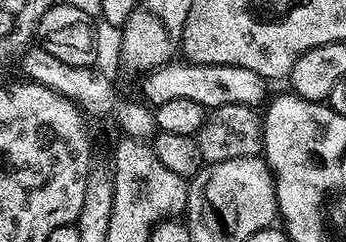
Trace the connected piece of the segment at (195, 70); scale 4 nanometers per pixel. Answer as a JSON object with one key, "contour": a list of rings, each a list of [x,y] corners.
{"contour":[[[193,63],[174,64],[159,65],[145,78],[145,81],[147,80],[146,93],[151,97],[151,102],[155,106],[160,103],[168,103],[168,99],[193,99],[195,103],[200,103],[209,111],[219,109],[225,105],[252,105],[258,107],[267,100],[267,78],[261,77],[256,71],[252,71],[248,67],[195,65]]]}

